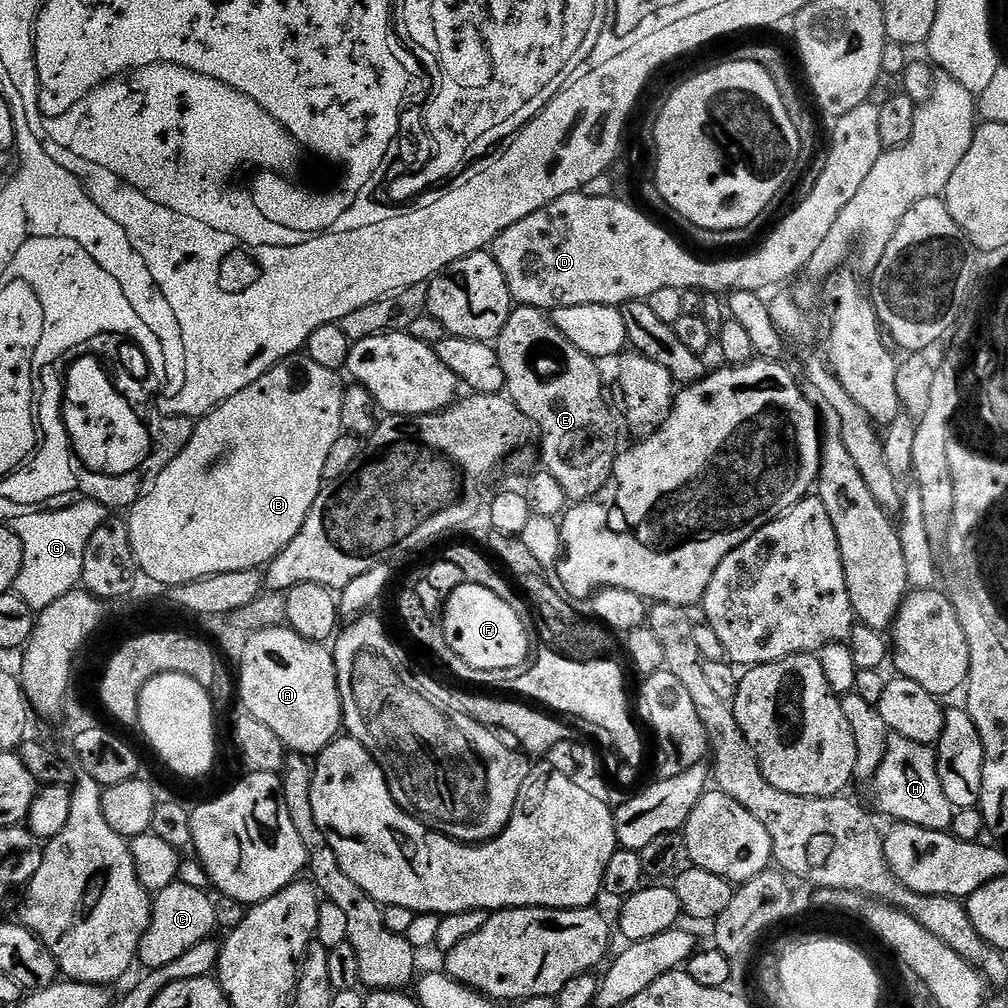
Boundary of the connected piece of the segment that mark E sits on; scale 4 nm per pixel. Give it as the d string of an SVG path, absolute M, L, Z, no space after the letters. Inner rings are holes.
M513 307L510 318L502 330L502 334L494 342L494 347L498 358L502 362L504 387L508 399L516 403L518 410L522 410L525 421L527 421L531 427L533 424L533 426L540 431L540 456L544 459L544 464L542 464L543 471L554 474L554 478L562 486L562 490L566 490L569 501L579 502L589 500L591 496L598 494L598 490L602 490L602 486L610 478L612 464L618 455L618 447L616 448L616 420L612 417L612 412L608 409L607 402L604 401L604 380L600 377L601 365L593 360L591 356L582 354L582 350L578 350L578 346L574 346L574 342L570 342L570 338L566 338L566 336L558 330L558 326L554 326L551 315L549 315L547 311L539 308Z

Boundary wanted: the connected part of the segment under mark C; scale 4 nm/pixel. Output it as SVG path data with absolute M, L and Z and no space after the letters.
M174 883L166 890L155 893L152 902L152 921L140 943L139 963L151 970L158 966L167 966L174 958L182 958L190 946L200 944L213 935L216 928L213 897L205 890L194 890L194 886Z

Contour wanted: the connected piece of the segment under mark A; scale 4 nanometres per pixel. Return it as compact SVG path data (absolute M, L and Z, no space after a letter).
M287 626L251 633L247 640L244 657L240 660L240 692L238 688L238 700L240 696L244 703L243 711L258 718L258 722L266 722L266 726L270 726L270 730L278 734L285 749L292 751L293 748L304 756L315 757L331 740L341 735L344 722L331 651L323 643L302 638Z

